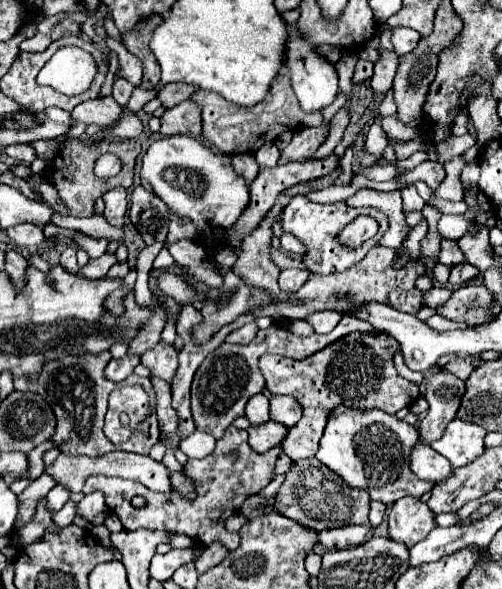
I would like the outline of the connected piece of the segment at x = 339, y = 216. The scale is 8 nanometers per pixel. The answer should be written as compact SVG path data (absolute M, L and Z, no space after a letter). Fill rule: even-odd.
M293 196L293 200L285 206L285 210L281 214L281 224L283 224L285 232L291 232L293 236L297 236L307 246L307 252L303 256L303 264L307 266L309 272L313 272L313 274L333 274L333 272L343 272L345 268L351 268L353 264L361 262L365 258L365 254L373 246L377 246L379 238L387 232L389 218L387 218L387 214L383 214L377 208L353 208L345 202L315 204L315 202L309 202L305 196ZM359 214L369 214L375 220L379 220L379 232L377 232L377 236L373 236L373 240L367 240L361 248L345 248L336 240L337 232Z

